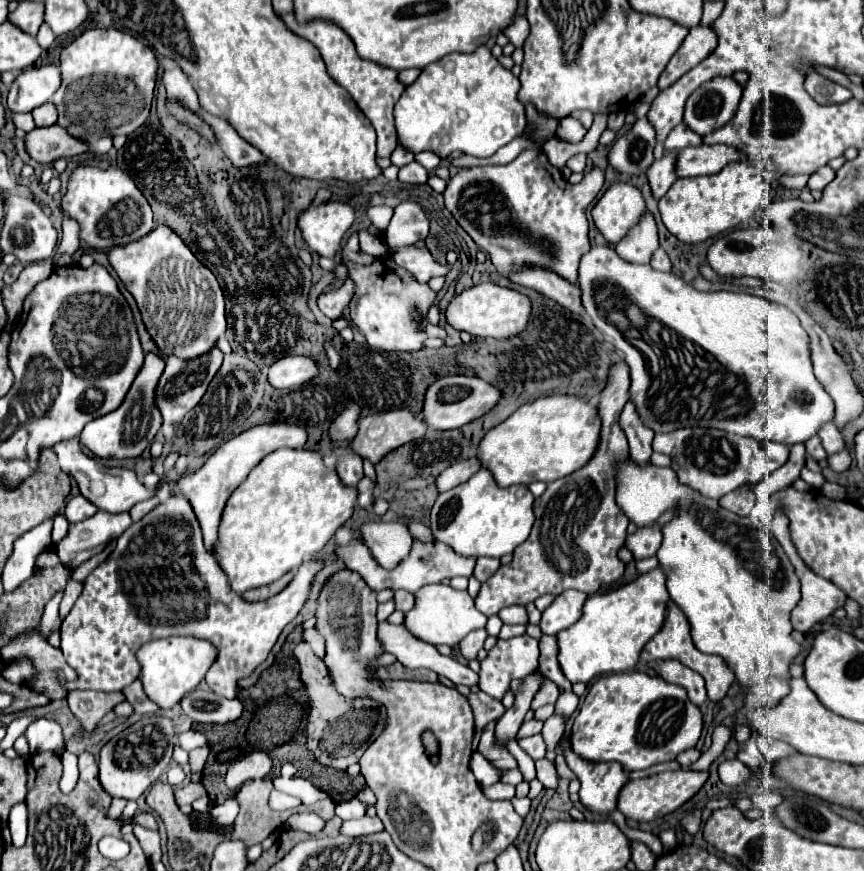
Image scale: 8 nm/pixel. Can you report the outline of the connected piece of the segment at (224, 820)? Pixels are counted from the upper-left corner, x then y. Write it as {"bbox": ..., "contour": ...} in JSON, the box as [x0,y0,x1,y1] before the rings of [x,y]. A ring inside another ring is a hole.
{"bbox":[210,798,240,826],"contour":[[[228,798],[224,804],[214,806],[210,812],[212,812],[212,816],[214,816],[214,820],[216,820],[218,824],[230,826],[230,824],[234,824],[234,820],[236,820],[236,816],[238,816],[240,806],[238,806],[236,798]]]}

